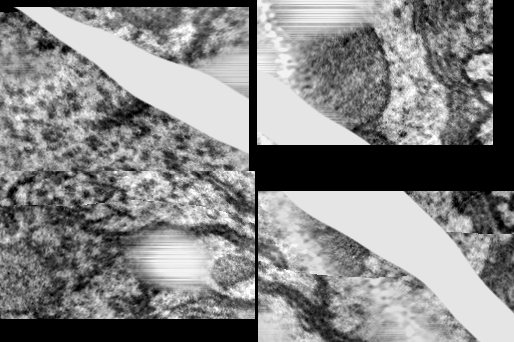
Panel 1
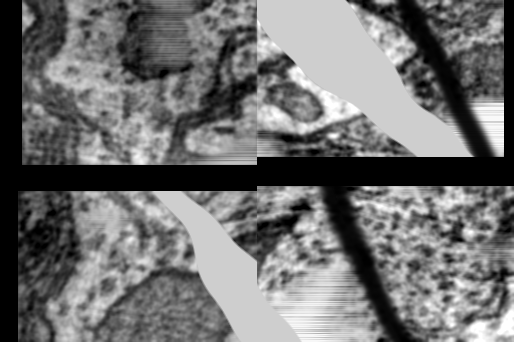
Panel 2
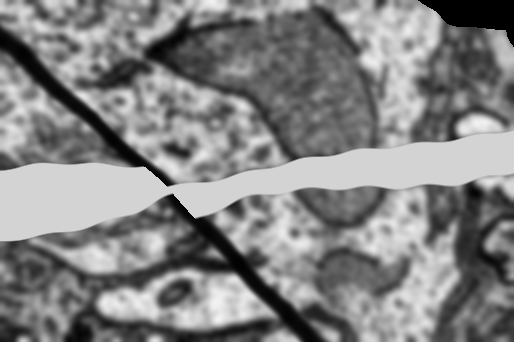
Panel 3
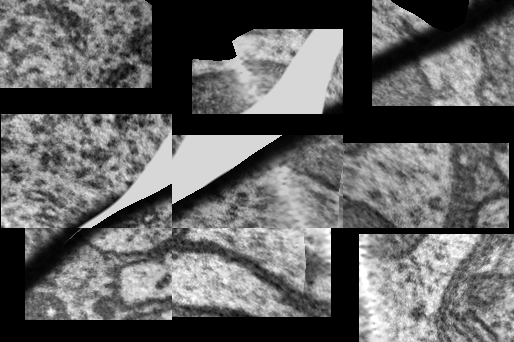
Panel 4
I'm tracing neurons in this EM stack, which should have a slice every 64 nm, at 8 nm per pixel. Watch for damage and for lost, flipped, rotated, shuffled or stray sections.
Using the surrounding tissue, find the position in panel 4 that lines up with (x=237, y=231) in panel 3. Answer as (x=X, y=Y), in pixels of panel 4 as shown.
(x=242, y=220)

